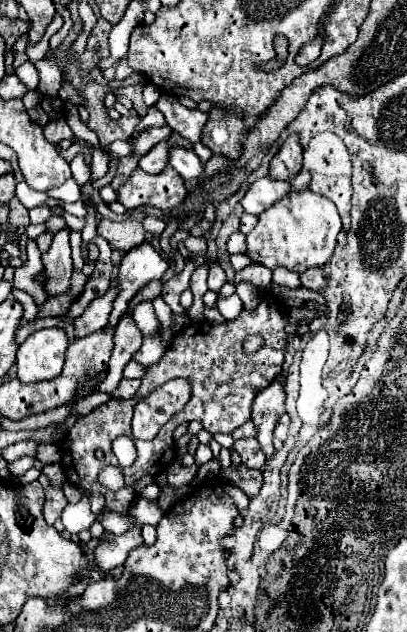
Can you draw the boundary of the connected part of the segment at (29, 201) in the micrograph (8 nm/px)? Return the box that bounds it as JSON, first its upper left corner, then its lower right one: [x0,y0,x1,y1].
[16,181,46,209]

